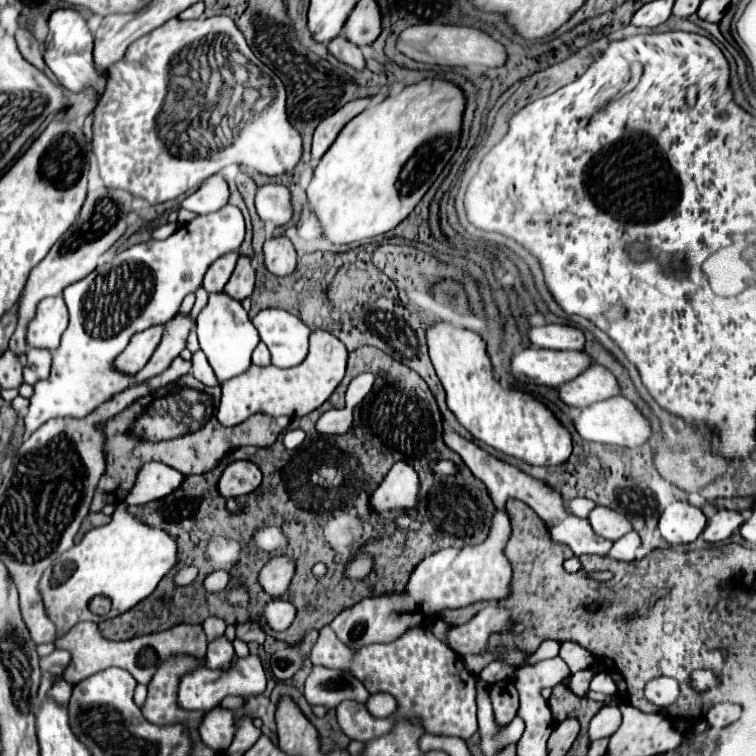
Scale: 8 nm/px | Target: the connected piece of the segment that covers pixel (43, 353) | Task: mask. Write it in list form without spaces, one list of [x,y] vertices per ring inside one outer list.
[[[29,349],[27,351],[27,365],[23,369],[23,379],[29,385],[35,385],[41,379],[49,377],[51,367],[51,353],[47,349]]]

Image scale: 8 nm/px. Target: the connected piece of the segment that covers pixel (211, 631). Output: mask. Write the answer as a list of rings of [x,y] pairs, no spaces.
[[[211,617],[207,619],[205,623],[202,624],[203,629],[205,629],[205,635],[207,635],[207,641],[215,641],[217,637],[221,637],[225,633],[226,623],[223,619],[217,619],[217,617]]]

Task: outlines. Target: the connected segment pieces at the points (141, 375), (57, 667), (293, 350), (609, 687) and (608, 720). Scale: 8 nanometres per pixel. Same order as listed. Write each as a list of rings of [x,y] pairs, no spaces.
[[[175,315],[167,325],[165,325],[165,333],[163,333],[163,341],[159,343],[155,355],[147,361],[147,365],[135,373],[133,377],[133,385],[141,385],[149,379],[153,379],[155,375],[163,373],[163,369],[167,369],[171,365],[171,361],[175,357],[179,357],[179,353],[185,349],[185,341],[187,341],[187,333],[193,329],[189,315]]]
[[[57,649],[49,657],[43,657],[41,659],[41,671],[51,671],[55,675],[61,675],[63,669],[69,663],[71,663],[71,653],[69,651],[63,651],[63,649]]]
[[[263,309],[255,315],[253,325],[271,351],[271,365],[295,367],[305,359],[311,329],[299,317],[283,309]]]
[[[607,671],[600,672],[591,680],[590,689],[593,691],[617,692],[617,686],[610,676]]]
[[[603,707],[603,709],[591,719],[591,731],[589,731],[589,733],[591,733],[591,739],[597,737],[597,733],[599,733],[599,737],[611,735],[611,733],[617,729],[619,721],[621,721],[621,713],[619,713],[617,707]]]

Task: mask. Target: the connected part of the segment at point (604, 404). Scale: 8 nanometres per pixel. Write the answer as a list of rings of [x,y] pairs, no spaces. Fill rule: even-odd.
[[[623,395],[605,399],[605,401],[597,401],[589,407],[585,407],[575,419],[573,419],[573,427],[577,429],[577,433],[581,435],[581,439],[585,441],[597,441],[597,443],[609,443],[609,445],[619,445],[619,447],[639,447],[649,439],[651,427],[649,421],[639,413],[639,409],[625,399]]]

